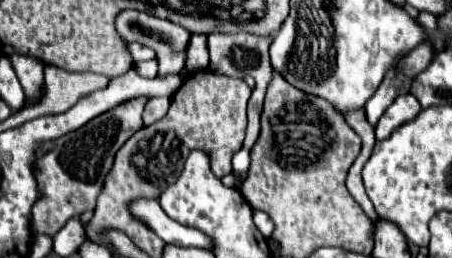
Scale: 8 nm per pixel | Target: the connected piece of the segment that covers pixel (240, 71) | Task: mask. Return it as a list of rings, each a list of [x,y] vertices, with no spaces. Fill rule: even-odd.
[[[237,32],[237,34],[209,34],[209,54],[211,62],[215,64],[215,70],[225,76],[233,78],[243,78],[243,76],[252,76],[256,85],[252,90],[251,97],[247,105],[247,136],[245,136],[245,148],[251,148],[257,138],[261,127],[260,118],[263,108],[263,102],[273,78],[273,68],[269,66],[269,46],[273,42],[273,36],[257,36],[257,34],[247,34],[247,32]]]

